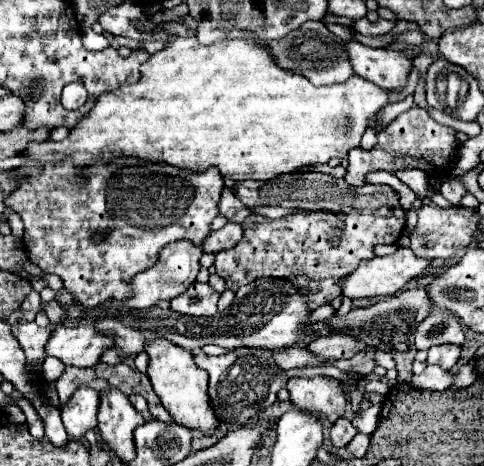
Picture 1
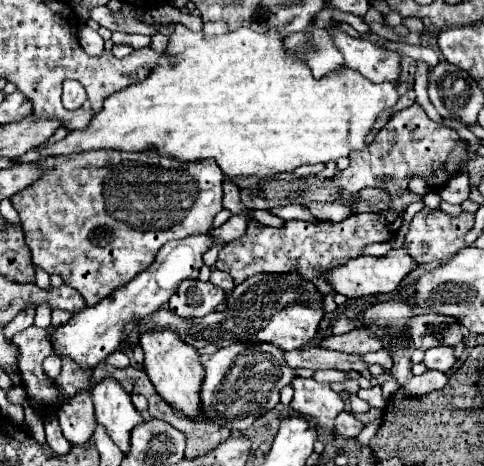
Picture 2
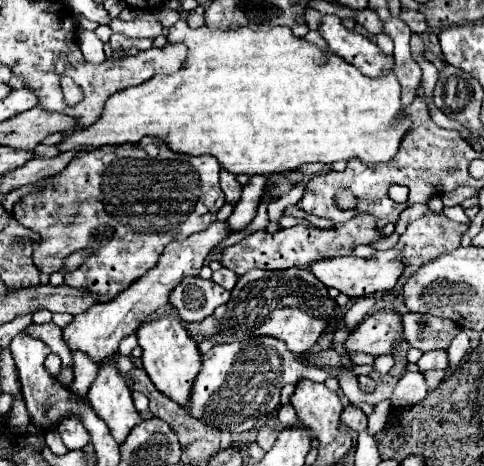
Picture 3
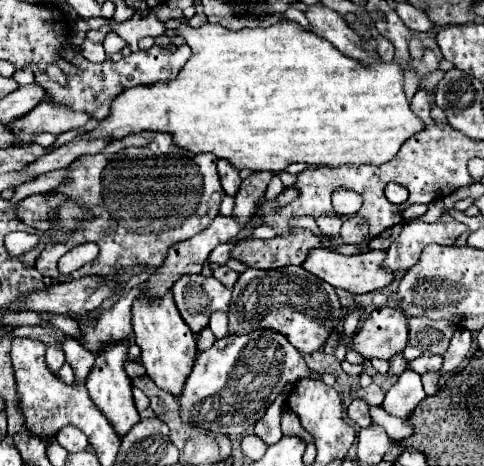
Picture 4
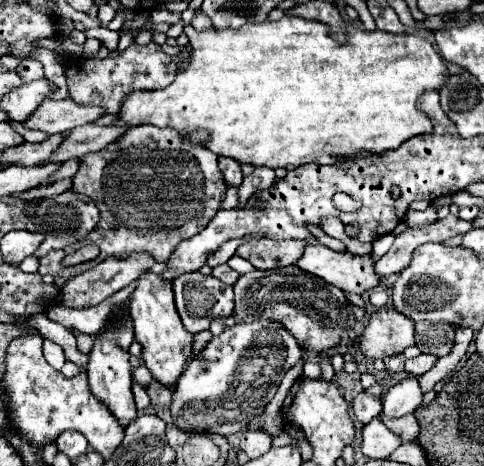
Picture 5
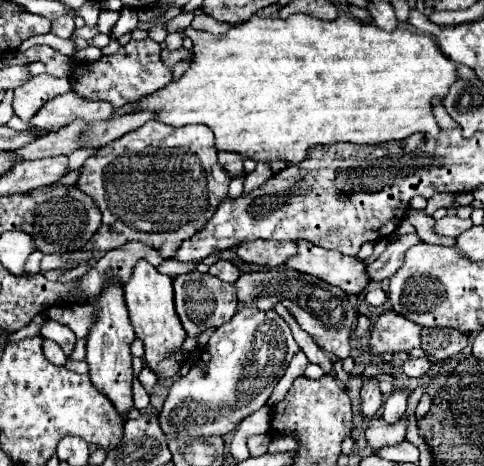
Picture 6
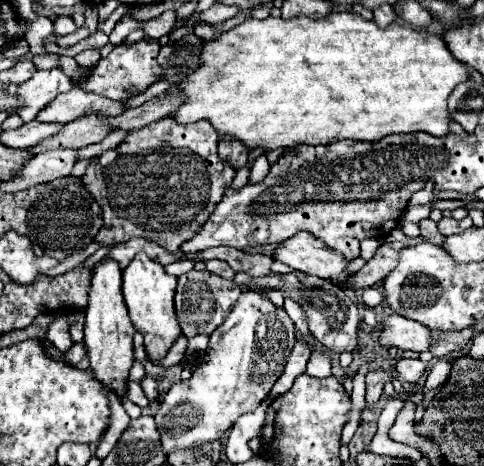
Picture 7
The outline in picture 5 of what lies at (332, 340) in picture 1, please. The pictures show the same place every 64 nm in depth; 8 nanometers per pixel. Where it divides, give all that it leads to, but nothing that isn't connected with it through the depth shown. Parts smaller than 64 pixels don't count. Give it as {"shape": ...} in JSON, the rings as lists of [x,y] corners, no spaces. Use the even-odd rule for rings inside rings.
{"shape":[[[380,308],[360,336],[360,352],[366,358],[386,358],[414,346],[414,322],[394,308]]]}

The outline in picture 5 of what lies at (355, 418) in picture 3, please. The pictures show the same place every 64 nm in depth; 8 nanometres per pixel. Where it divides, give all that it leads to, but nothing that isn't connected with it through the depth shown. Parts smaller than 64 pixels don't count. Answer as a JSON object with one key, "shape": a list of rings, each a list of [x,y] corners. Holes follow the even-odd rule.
{"shape":[[[360,392],[352,402],[352,410],[354,410],[354,416],[366,426],[372,422],[372,418],[378,416],[378,412],[382,412],[382,402],[366,392]]]}

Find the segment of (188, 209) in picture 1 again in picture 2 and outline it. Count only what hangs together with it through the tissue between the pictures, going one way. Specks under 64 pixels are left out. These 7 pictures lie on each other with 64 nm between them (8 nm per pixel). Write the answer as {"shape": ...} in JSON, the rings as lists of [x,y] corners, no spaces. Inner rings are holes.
{"shape":[[[96,150],[96,152],[82,152],[82,154],[70,154],[70,156],[58,156],[58,158],[40,158],[36,162],[38,168],[42,168],[42,176],[30,184],[28,188],[16,192],[10,196],[12,206],[20,214],[22,220],[22,230],[26,234],[26,244],[32,252],[32,264],[40,266],[48,274],[58,274],[62,276],[66,286],[72,286],[76,292],[80,292],[86,300],[86,306],[96,306],[102,298],[110,296],[118,288],[126,286],[136,274],[144,272],[156,258],[156,252],[168,242],[168,240],[178,240],[194,234],[206,234],[212,228],[214,216],[222,210],[222,182],[224,174],[218,168],[214,160],[202,160],[202,162],[190,162],[182,164],[174,158],[164,158],[158,152],[116,152],[116,150]]]}

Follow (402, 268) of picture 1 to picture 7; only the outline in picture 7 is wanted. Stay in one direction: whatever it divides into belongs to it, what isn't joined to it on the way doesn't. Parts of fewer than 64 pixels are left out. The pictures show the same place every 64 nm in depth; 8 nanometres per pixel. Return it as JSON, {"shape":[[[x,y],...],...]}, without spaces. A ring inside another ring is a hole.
{"shape":[[[298,232],[294,238],[282,242],[274,256],[276,260],[288,264],[292,270],[324,280],[344,284],[350,278],[348,260],[340,256],[340,252],[326,248],[324,242],[310,236],[308,232]]]}

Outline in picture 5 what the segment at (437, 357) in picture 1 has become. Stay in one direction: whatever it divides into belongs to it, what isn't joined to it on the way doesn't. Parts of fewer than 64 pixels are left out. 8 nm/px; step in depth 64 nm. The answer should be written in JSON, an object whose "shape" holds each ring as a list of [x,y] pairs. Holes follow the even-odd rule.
{"shape":[[[420,354],[412,360],[406,360],[406,372],[412,376],[422,376],[424,372],[428,372],[436,364],[436,360],[438,358],[432,354]]]}

